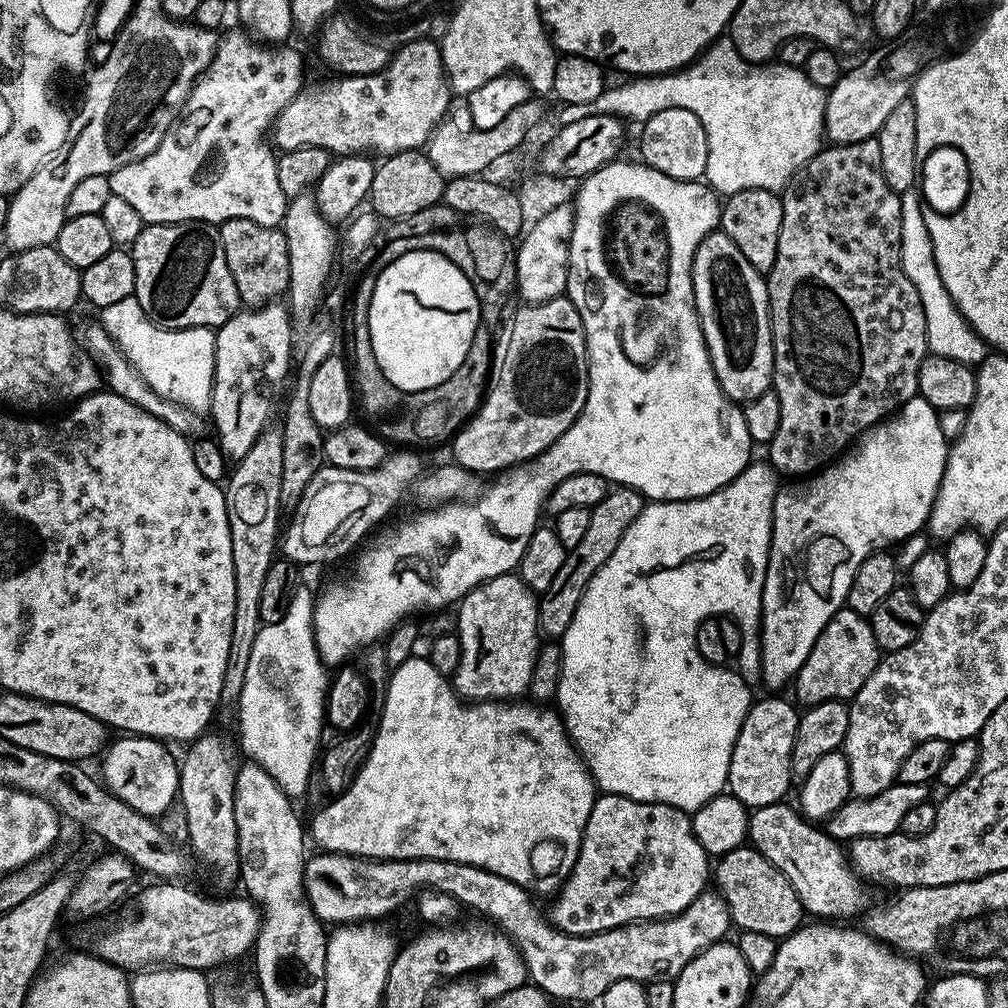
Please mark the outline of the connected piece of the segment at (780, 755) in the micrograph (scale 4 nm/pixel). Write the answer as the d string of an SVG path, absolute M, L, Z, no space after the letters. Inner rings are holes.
M768 694L765 700L757 699L749 708L740 727L738 738L734 742L734 750L730 754L727 791L738 797L743 802L744 807L749 810L781 803L787 797L784 795L787 794L788 787L794 784L792 751L794 750L794 734L798 730L798 722L800 721L800 712L791 699L789 699L790 701L779 700L776 696L779 695Z

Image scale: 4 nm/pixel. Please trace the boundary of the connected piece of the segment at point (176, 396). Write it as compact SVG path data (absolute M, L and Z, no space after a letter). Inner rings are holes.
M135 295L103 308L98 320L120 353L134 365L141 378L150 386L150 390L160 393L162 398L170 402L201 414L211 409L216 357L216 334L213 329L162 328L144 313Z

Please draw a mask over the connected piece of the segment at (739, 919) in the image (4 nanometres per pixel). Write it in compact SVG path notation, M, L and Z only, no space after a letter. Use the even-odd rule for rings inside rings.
M741 846L719 857L714 864L714 884L730 910L733 925L740 932L758 930L758 934L783 938L801 927L805 919L804 906L786 874L775 868L757 848Z

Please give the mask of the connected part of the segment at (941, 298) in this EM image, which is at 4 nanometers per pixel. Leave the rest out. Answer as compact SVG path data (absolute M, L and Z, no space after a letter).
M919 191L903 193L902 238L900 239L900 264L904 268L906 278L914 282L914 290L918 290L918 298L922 298L922 310L926 314L926 338L931 355L950 358L954 362L962 362L969 366L978 366L989 355L990 349L980 335L966 322L966 318L958 310L958 306L950 298L946 286L940 277L940 271L934 258L934 246L930 238L930 230L926 230L926 222L922 218L922 197Z

